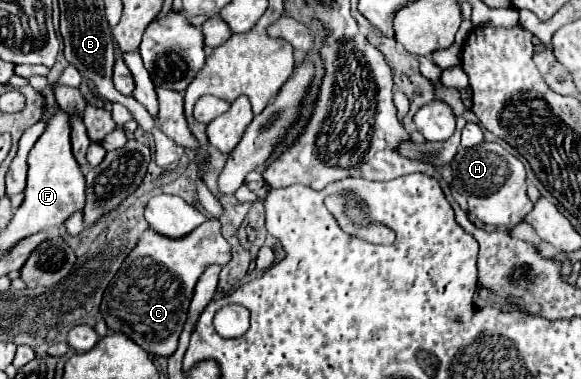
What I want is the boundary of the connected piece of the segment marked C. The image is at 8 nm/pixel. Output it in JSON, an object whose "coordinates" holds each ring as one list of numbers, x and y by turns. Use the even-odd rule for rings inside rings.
{"coordinates":[[207,219,203,225,179,239,169,239,147,229,111,279,101,301,101,315,111,331,125,333,147,353,169,357,177,349,199,275,213,263,227,265,229,261,231,247,221,237,219,221]]}

